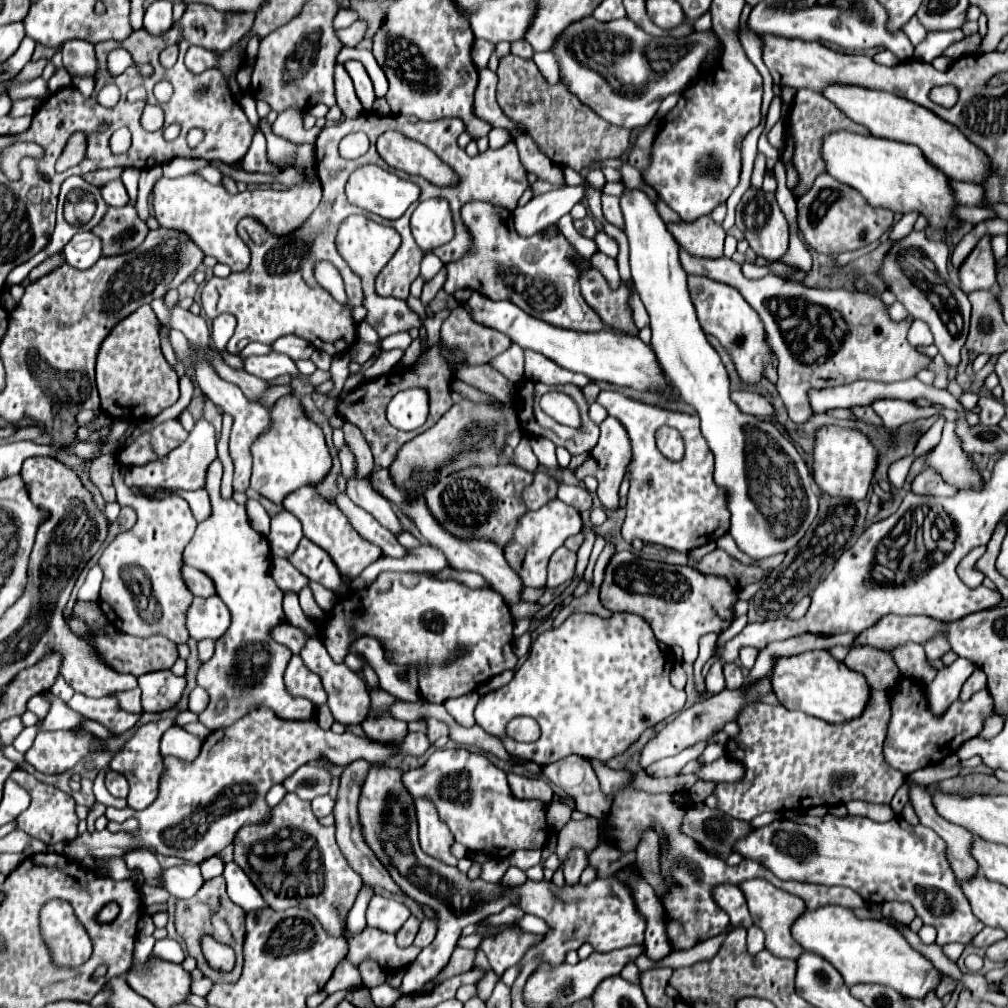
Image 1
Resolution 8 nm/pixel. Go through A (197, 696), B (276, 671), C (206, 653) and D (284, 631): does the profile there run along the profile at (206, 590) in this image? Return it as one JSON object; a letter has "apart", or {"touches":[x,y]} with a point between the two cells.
{"A":"apart","B":{"touches":[203,573]},"C":"apart","D":"apart"}

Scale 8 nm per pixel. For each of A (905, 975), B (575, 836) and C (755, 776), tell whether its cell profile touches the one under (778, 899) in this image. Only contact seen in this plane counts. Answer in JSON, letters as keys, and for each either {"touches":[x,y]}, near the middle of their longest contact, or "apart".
{"A":{"touches":[793,935]},"B":"apart","C":"apart"}

